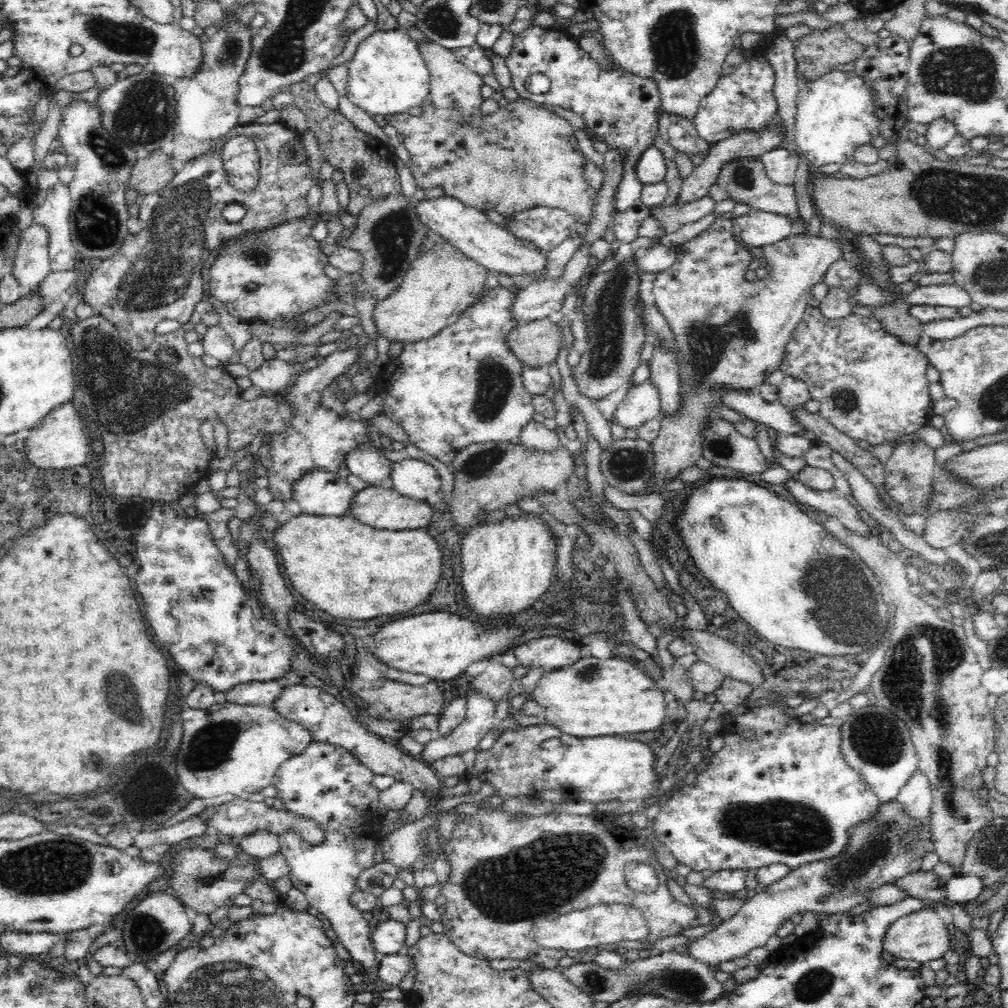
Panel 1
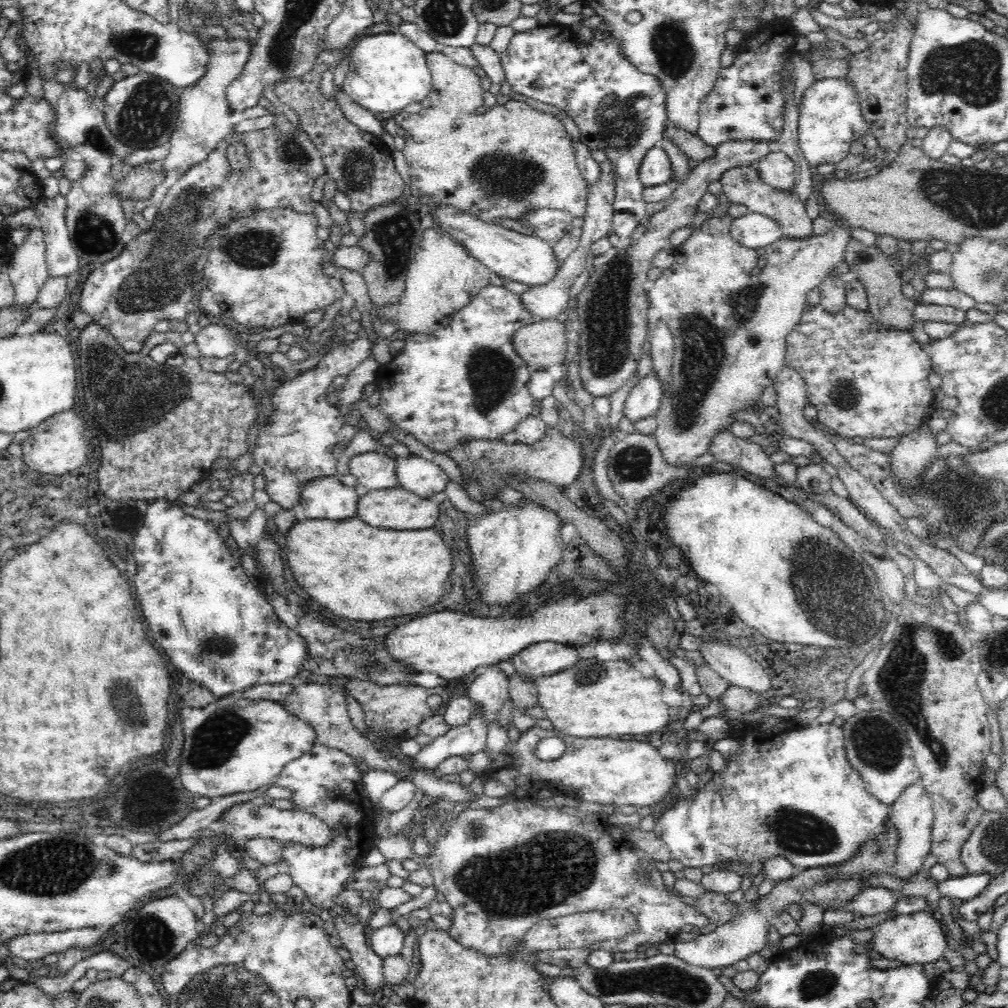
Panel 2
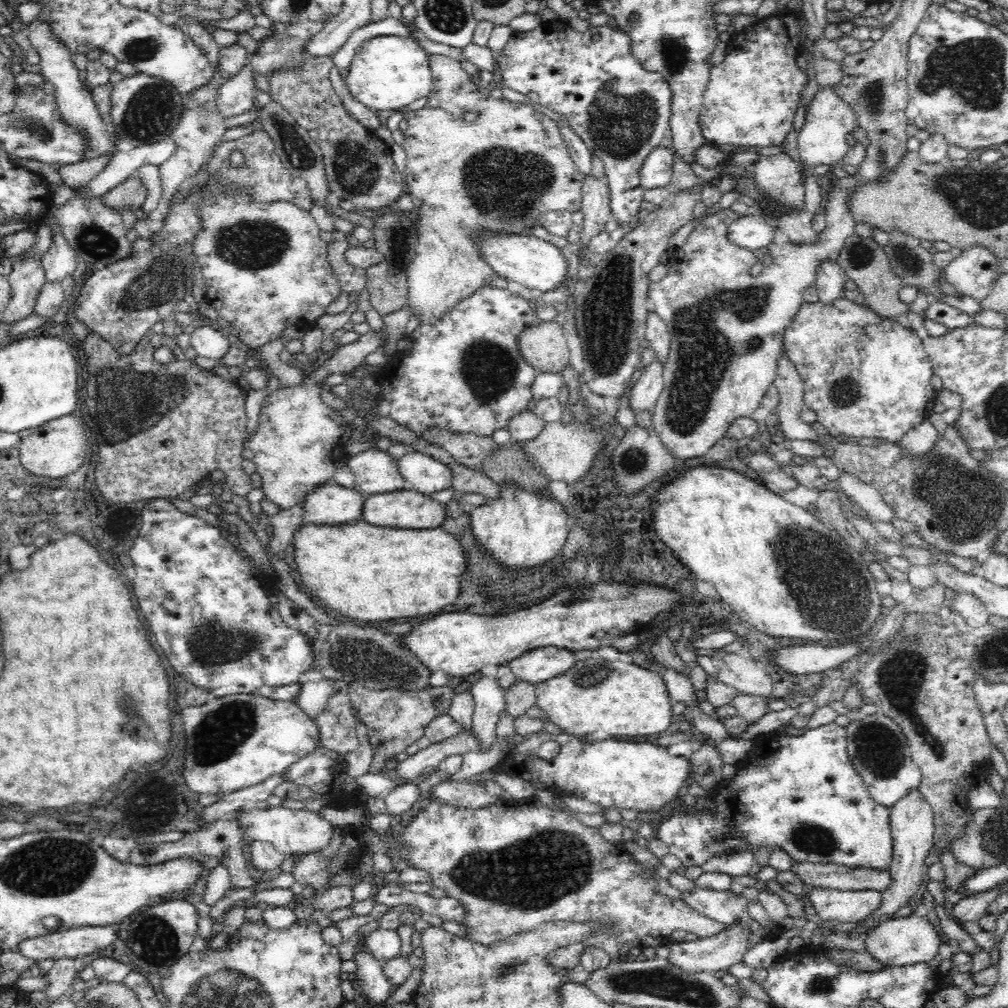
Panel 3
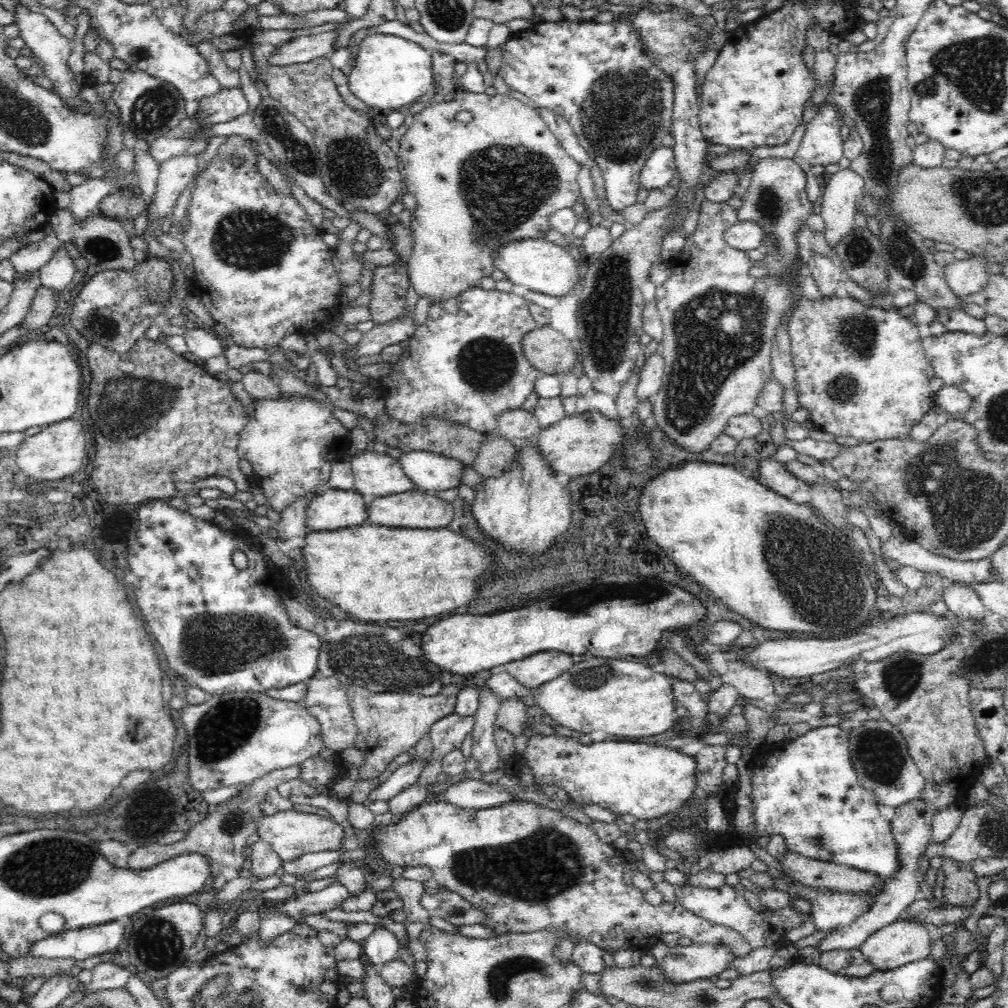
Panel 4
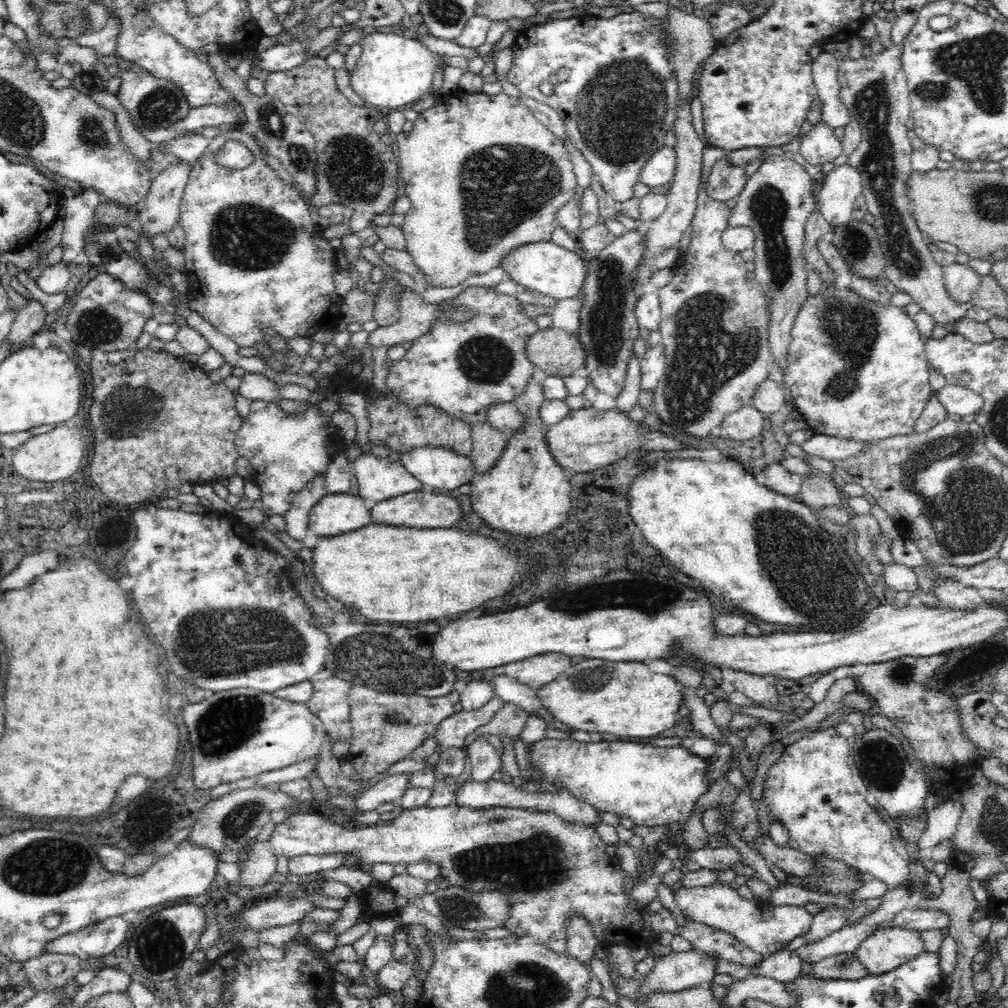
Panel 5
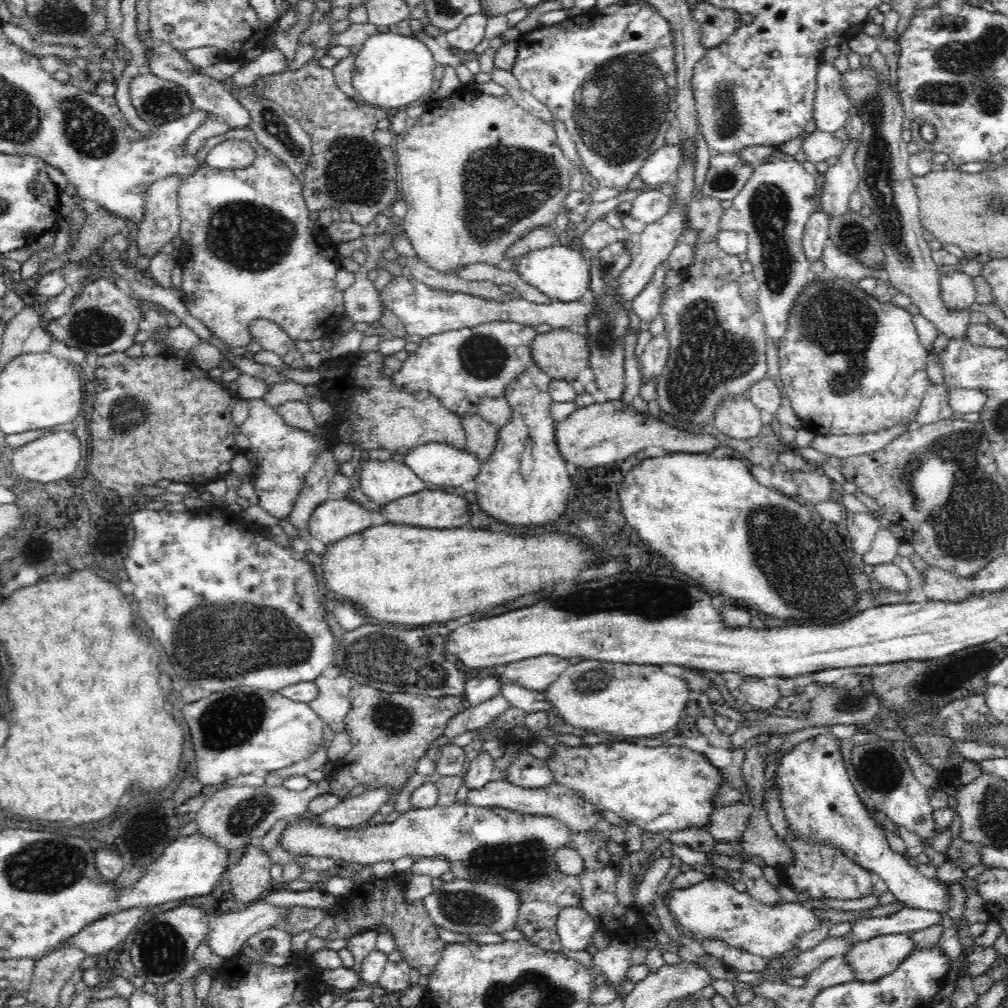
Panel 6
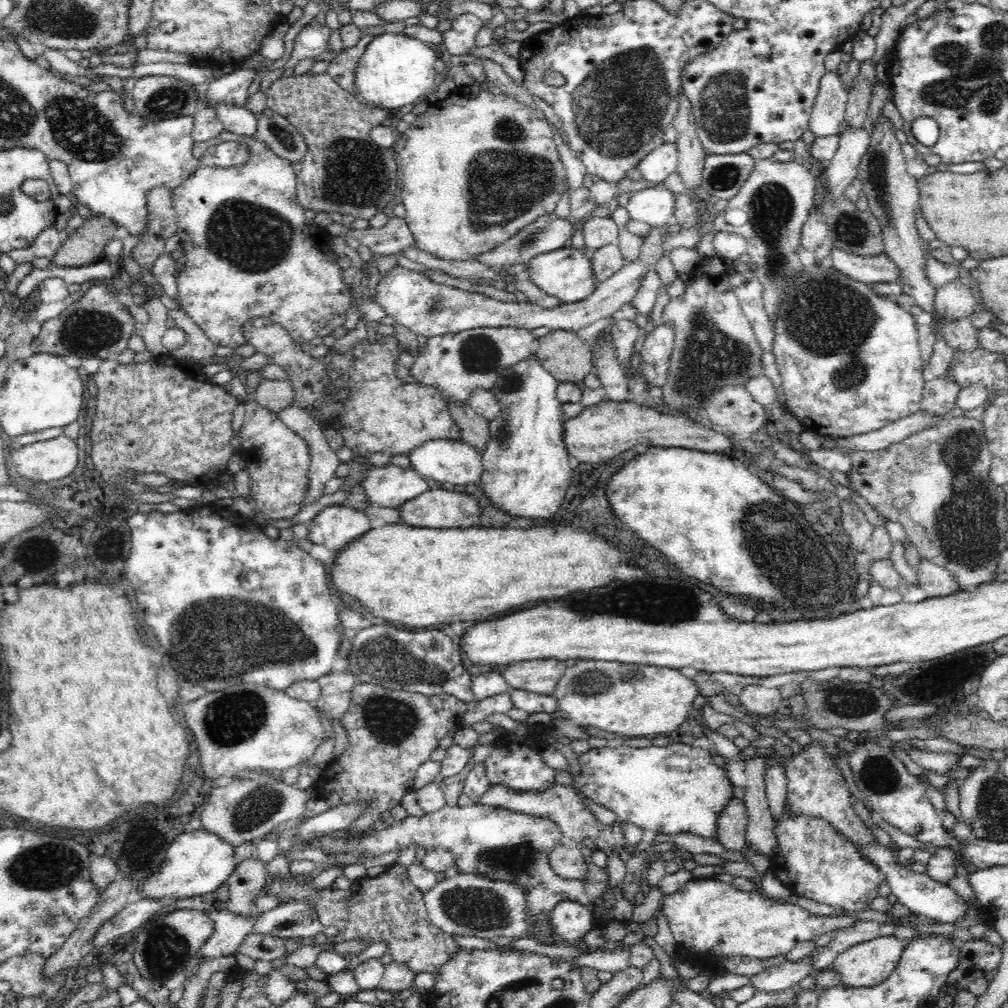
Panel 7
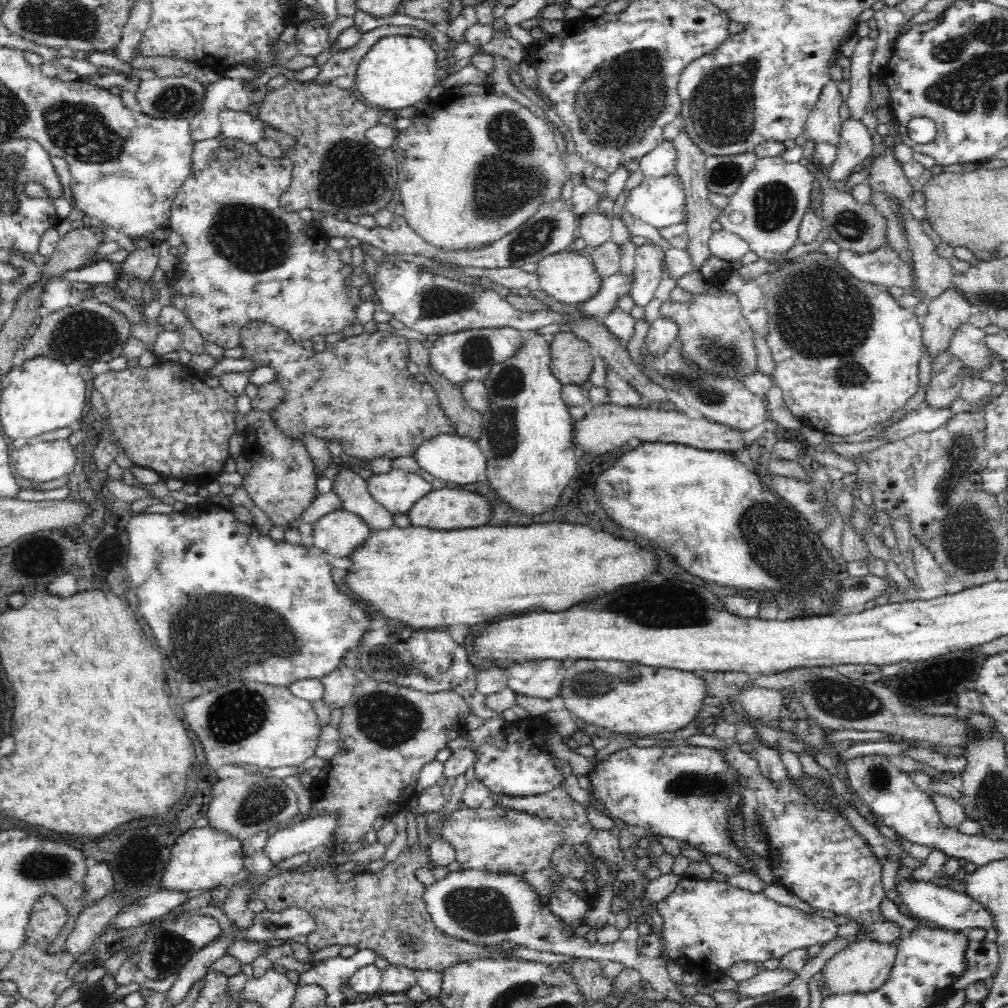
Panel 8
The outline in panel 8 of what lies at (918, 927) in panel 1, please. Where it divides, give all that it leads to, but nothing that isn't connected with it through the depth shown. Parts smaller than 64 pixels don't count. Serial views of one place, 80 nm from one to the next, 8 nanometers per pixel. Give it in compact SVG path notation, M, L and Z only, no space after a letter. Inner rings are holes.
M864 939L842 948L820 970L826 978L828 990L831 994L866 994L878 990L890 976L898 946L898 943L886 944Z

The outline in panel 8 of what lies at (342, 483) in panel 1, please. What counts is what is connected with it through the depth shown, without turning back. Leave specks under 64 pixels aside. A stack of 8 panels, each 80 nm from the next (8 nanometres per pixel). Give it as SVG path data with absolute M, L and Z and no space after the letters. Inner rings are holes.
M344 508L322 516L313 526L313 546L338 558L349 558L372 532L359 515Z

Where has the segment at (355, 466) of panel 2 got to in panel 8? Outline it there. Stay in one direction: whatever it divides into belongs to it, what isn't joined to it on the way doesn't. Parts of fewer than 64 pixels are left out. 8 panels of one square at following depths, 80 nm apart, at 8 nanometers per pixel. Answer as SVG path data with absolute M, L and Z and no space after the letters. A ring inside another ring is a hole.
M402 469L372 473L366 479L374 500L392 514L408 514L410 507L432 490L432 485L420 474Z

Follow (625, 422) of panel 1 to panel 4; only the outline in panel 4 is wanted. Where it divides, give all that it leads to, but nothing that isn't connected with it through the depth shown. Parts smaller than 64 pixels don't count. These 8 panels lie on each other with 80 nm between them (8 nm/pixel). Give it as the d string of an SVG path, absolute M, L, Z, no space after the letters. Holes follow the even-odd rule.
M660 350L654 352L650 358L646 358L644 365L641 367L638 386L636 386L638 401L650 400L652 402L663 386L664 371L665 362Z

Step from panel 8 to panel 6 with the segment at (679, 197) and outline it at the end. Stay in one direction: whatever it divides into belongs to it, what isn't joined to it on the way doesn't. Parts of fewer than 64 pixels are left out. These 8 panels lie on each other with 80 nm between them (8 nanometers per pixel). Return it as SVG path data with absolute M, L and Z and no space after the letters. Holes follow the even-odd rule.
M645 188L634 198L629 213L646 224L658 222L671 207L671 197L656 189Z

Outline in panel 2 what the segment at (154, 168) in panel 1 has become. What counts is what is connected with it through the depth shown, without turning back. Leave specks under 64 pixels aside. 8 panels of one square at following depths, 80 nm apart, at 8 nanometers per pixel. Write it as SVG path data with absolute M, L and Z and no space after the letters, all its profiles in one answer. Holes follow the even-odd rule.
M146 163L132 167L123 180L120 180L114 188L114 193L120 200L131 198L132 200L149 199L152 191L165 181L167 175L162 168L156 170L154 164Z

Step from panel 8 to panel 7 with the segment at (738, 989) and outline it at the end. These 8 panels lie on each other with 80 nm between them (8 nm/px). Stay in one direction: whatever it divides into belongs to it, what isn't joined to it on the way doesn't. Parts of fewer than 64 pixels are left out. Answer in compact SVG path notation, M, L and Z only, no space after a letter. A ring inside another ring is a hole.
M812 956L792 962L786 959L779 966L765 968L762 972L750 977L749 984L756 991L763 993L784 991L788 987L797 986L800 980L809 976L814 971L812 966L814 966Z

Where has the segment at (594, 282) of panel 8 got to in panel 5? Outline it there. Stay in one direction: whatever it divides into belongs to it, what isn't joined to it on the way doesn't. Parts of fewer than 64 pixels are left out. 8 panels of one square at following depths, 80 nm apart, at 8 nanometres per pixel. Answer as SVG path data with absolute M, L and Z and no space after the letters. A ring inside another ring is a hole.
M554 241L526 243L511 250L499 264L507 278L534 293L551 296L556 301L581 295L581 288L587 273L587 256L580 251L568 251Z

